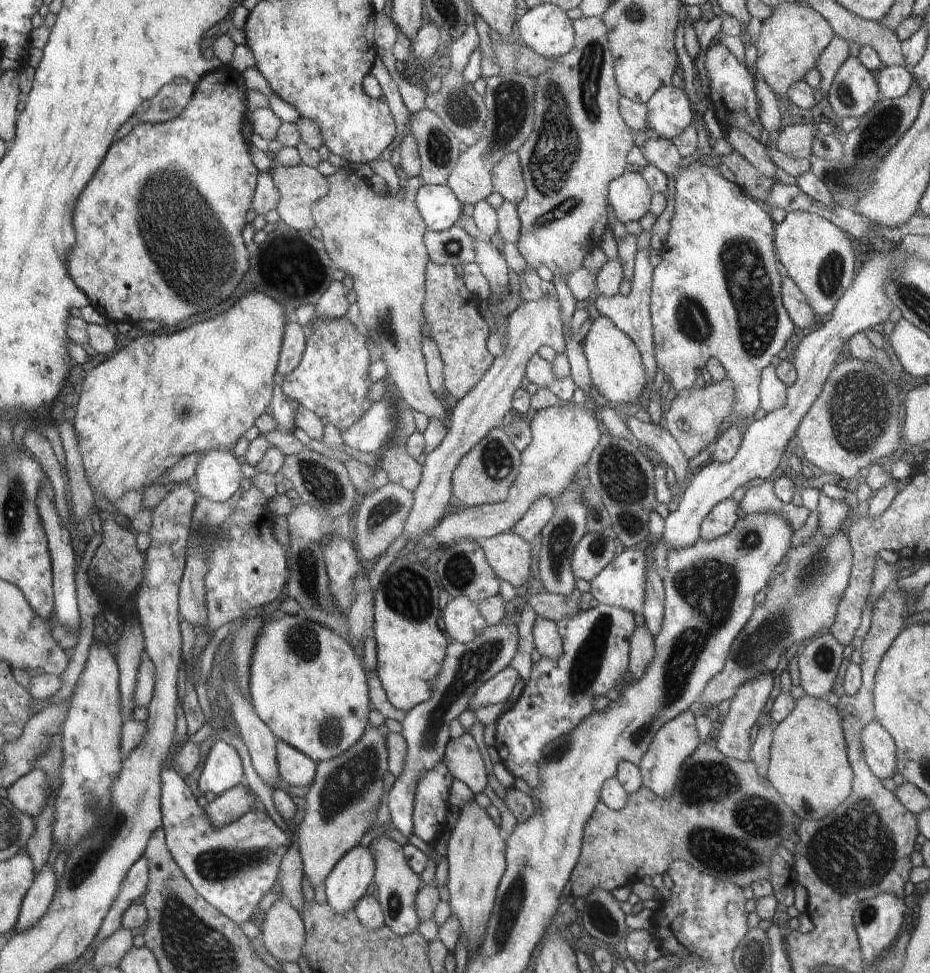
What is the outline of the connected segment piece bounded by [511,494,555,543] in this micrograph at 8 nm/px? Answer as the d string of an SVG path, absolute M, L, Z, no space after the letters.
M541 495L534 500L527 514L512 528L512 533L530 543L553 516L555 505L549 495Z

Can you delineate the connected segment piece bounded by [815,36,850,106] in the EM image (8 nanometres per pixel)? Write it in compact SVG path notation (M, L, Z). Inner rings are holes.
M838 36L832 38L831 44L820 54L817 61L817 66L815 67L821 75L821 92L824 102L821 106L828 104L828 93L830 93L830 88L832 88L832 82L835 79L836 72L840 69L840 66L846 62L850 57L849 54L849 44L842 41Z

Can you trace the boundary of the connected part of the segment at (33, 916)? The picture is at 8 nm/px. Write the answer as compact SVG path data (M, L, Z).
M46 862L35 874L30 889L26 892L21 905L21 912L15 925L16 932L27 930L47 912L56 889L56 872Z

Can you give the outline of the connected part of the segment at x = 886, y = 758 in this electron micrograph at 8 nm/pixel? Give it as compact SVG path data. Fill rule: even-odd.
M876 721L867 723L861 731L864 761L878 779L892 778L897 772L895 741Z

